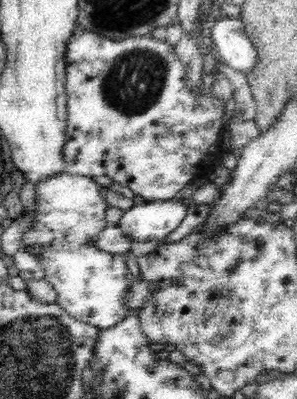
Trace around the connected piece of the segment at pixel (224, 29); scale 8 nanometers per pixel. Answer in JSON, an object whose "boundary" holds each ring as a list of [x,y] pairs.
{"boundary":[[[221,16],[211,29],[211,37],[222,62],[244,74],[254,70],[258,64],[258,53],[241,19]]]}

